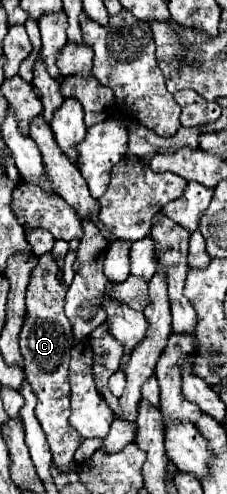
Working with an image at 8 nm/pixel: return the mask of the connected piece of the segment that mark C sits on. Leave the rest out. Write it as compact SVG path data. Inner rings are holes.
M44 254L38 258L30 274L30 284L26 290L26 320L20 332L20 352L24 358L24 374L28 384L32 386L38 404L36 404L36 418L48 438L54 464L60 470L70 470L72 456L82 444L80 434L68 424L70 416L70 384L68 384L68 362L70 362L70 348L72 348L72 328L64 314L64 296L66 284L58 280L58 264L54 262L52 254Z

